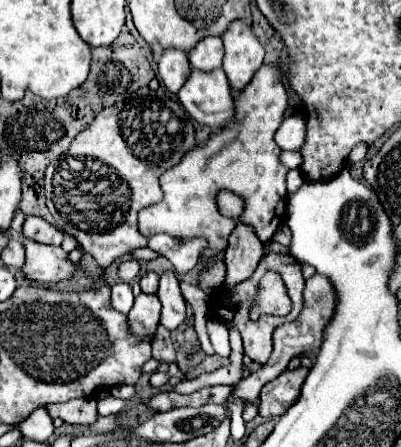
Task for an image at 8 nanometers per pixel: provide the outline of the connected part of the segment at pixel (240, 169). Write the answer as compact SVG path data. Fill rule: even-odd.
M266 65L260 67L248 87L234 97L234 117L230 119L230 125L210 133L204 145L192 147L178 165L162 173L160 185L164 199L140 211L140 233L148 237L166 233L174 239L194 239L204 235L204 239L208 239L208 251L200 255L200 263L208 265L226 249L228 237L236 227L236 221L220 215L216 209L216 193L220 189L230 189L246 201L240 221L250 225L262 243L268 243L286 217L288 169L278 161L280 147L274 143L274 133L284 119L286 107L288 93L282 85L280 69Z

